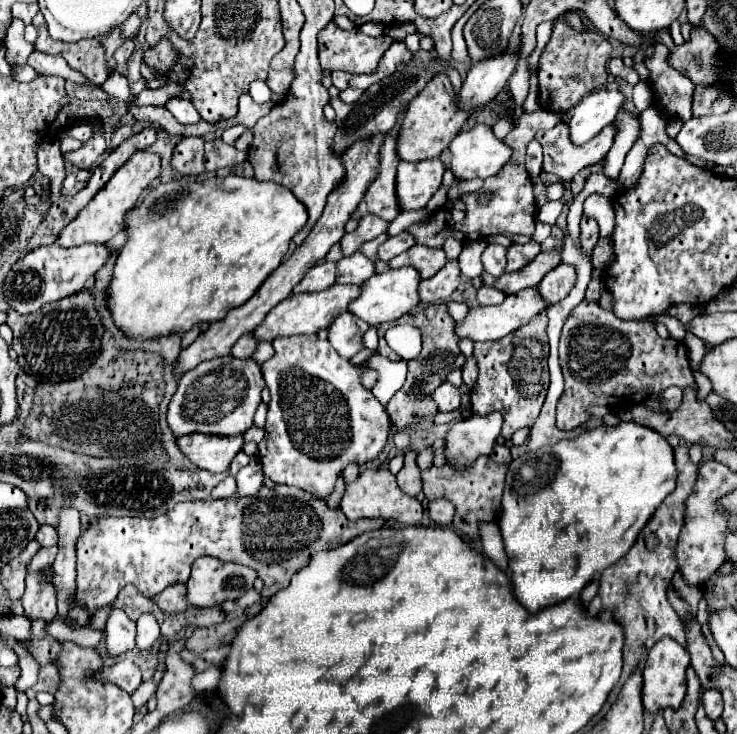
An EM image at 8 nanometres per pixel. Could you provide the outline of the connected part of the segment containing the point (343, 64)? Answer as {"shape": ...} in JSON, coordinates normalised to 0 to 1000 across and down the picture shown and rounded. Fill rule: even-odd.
{"shape":[[[444,33],[431,46],[433,84],[441,95],[468,95],[468,98],[509,98],[514,79],[522,74],[522,68],[533,60],[533,52],[525,46],[517,46],[512,52],[495,49],[487,38],[479,41],[463,41],[455,33]]]}

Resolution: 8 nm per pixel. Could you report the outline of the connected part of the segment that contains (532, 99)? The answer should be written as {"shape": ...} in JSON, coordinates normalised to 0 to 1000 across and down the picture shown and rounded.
{"shape":[[[729,98],[720,104],[720,120],[718,120],[718,131],[712,136],[710,150],[712,153],[723,153],[726,147],[731,147],[731,139],[729,139]]]}

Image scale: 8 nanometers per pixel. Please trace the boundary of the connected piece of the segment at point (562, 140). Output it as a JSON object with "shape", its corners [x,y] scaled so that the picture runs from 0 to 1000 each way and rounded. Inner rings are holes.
{"shape":[[[758,166],[748,177],[731,177],[726,183],[726,191],[737,199],[737,232],[748,234],[748,237],[756,237],[764,248],[775,248],[777,240],[786,232],[791,232],[791,229],[796,229],[802,223],[810,223],[810,221],[815,221],[821,215],[821,210],[826,207],[826,202],[829,202],[829,196],[834,191],[834,183],[837,183],[837,172],[826,169],[824,174],[818,174],[818,180],[813,180],[813,185],[802,188],[796,196],[780,199],[775,193],[775,188],[772,188],[772,172],[764,169],[764,166]]]}

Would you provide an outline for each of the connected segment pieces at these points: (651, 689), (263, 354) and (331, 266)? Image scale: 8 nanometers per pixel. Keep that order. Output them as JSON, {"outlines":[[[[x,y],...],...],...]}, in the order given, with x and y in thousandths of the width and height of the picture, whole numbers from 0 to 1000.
{"outlines":[[[[897,869],[878,891],[875,907],[872,907],[872,965],[883,973],[891,973],[902,965],[921,965],[929,948],[929,913],[935,907],[935,891],[927,880],[921,880],[910,869]]],[[[360,463],[360,466],[354,466],[354,469],[351,469],[351,474],[346,477],[343,490],[346,490],[346,493],[351,493],[351,496],[357,496],[357,493],[360,493],[360,490],[365,490],[368,485],[370,485],[370,469]]],[[[438,357],[438,360],[425,362],[411,376],[411,381],[398,392],[398,398],[400,401],[406,401],[406,398],[433,398],[433,395],[444,392],[438,387],[449,390],[455,384],[455,379],[457,379],[457,360],[455,357]]]]}

